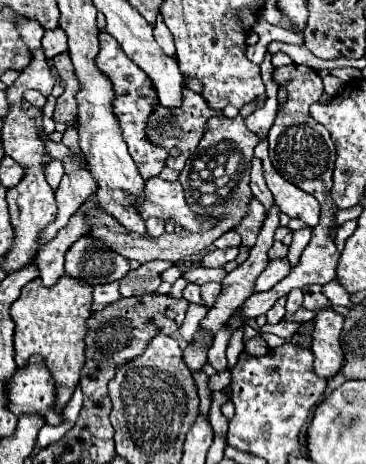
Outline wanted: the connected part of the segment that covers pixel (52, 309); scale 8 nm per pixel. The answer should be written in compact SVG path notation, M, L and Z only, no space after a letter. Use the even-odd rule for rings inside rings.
M62 276L52 288L44 288L40 280L28 282L20 298L10 306L10 316L16 324L14 328L14 350L16 350L16 368L24 368L30 356L40 356L44 366L52 374L56 384L54 412L62 412L72 398L78 376L84 366L84 324L90 316L92 306L92 286L80 284L70 276Z

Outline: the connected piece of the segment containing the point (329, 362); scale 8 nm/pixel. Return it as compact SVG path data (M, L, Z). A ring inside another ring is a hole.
M320 284L306 286L302 288L302 292L304 292L302 306L316 314L312 320L314 370L322 378L336 376L344 362L342 348L340 348L340 332L342 332L344 316L332 308Z

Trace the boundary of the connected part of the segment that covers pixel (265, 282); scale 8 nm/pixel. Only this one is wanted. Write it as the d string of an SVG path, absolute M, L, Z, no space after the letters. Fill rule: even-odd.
M278 258L278 260L270 260L270 264L266 266L264 274L258 276L256 280L256 292L262 290L270 290L278 280L282 280L284 276L288 276L290 272L290 260L288 258Z

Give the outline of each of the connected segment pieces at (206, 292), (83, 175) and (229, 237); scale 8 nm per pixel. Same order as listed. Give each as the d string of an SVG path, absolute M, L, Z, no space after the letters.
M210 282L210 284L202 286L202 300L206 302L208 308L210 308L210 304L216 302L218 294L220 294L220 284L216 284L216 282Z
M72 152L70 156L66 156L64 160L64 178L60 182L60 188L56 190L56 202L58 202L58 218L56 222L50 224L50 228L44 228L42 240L40 244L52 240L52 236L56 236L56 232L68 224L70 216L76 212L76 208L90 196L96 192L96 180L92 180L90 172L84 168L84 160L80 152Z
M228 230L224 232L216 242L214 242L216 248L230 248L230 246L240 246L240 234L236 234L234 230Z

